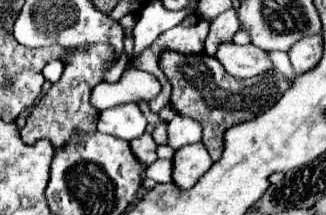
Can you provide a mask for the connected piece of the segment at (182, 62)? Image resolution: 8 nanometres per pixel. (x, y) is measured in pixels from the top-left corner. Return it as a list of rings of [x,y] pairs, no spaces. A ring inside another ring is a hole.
[[[164,50],[160,54],[160,68],[166,74],[168,82],[172,84],[170,104],[176,108],[180,116],[188,116],[202,124],[204,146],[214,162],[222,156],[224,132],[234,124],[260,116],[264,110],[274,106],[290,86],[290,80],[278,70],[268,70],[250,80],[238,80],[230,76],[224,70],[224,66],[206,52],[186,56],[180,52]],[[208,110],[210,110],[210,120],[208,120]]]

